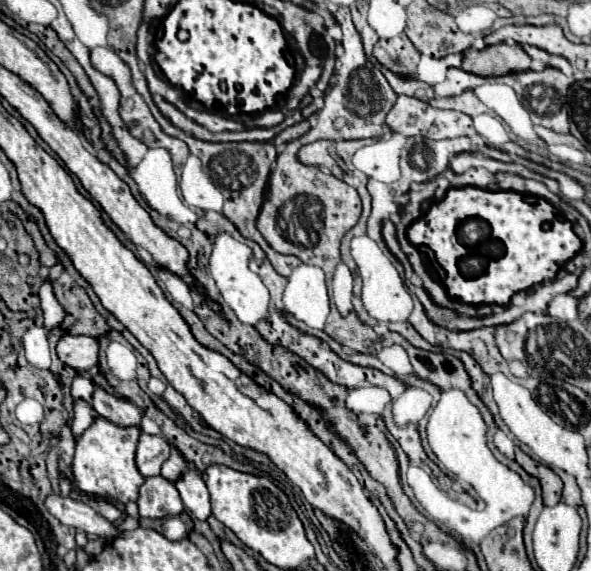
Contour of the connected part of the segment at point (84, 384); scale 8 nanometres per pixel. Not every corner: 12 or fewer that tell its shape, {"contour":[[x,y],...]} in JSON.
{"contour":[[78,373],[72,383],[72,397],[90,401],[92,379]]}

